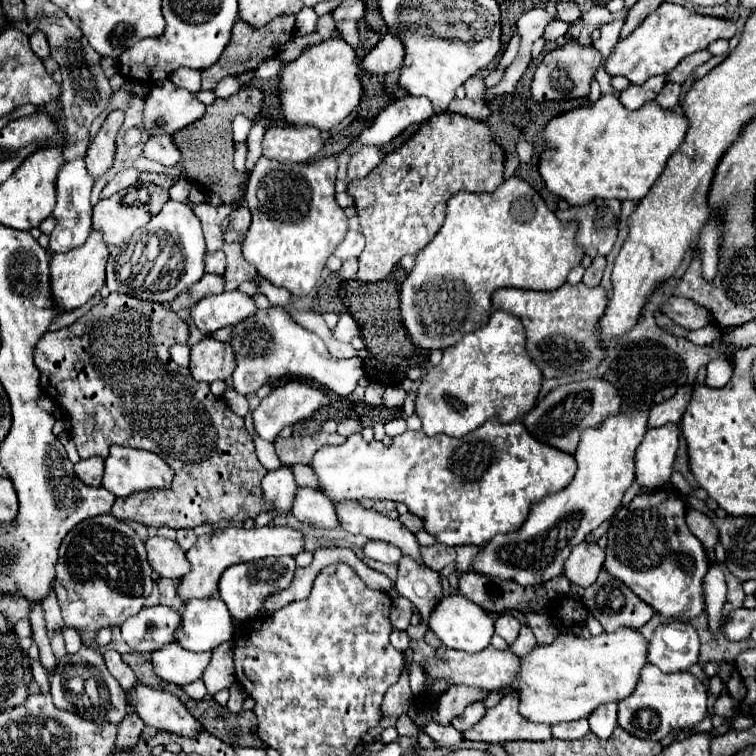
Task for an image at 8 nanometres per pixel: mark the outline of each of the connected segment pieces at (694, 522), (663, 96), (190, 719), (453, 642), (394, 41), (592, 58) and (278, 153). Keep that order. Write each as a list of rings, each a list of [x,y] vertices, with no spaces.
[[[688,510],[686,524],[692,530],[692,534],[698,538],[705,549],[713,549],[720,539],[719,531],[708,514],[698,510]]]
[[[666,82],[666,86],[662,88],[662,92],[656,96],[656,102],[664,108],[674,108],[680,100],[680,90],[682,86],[680,84],[672,84],[672,82]]]
[[[138,682],[134,692],[126,696],[126,702],[148,726],[158,730],[176,732],[182,736],[196,736],[202,730],[200,722],[170,692],[160,692]]]
[[[446,596],[436,604],[430,616],[430,630],[434,630],[434,634],[448,648],[476,654],[484,646],[490,646],[490,638],[494,634],[494,618],[484,608],[480,608],[478,604],[472,604],[464,596]]]
[[[386,34],[360,62],[360,68],[372,74],[388,74],[402,66],[404,60],[404,44],[400,44],[398,36]]]
[[[566,44],[554,52],[548,52],[534,74],[532,88],[530,88],[532,98],[536,102],[544,102],[544,100],[566,100],[566,98],[588,96],[590,82],[594,80],[594,74],[598,70],[600,62],[602,62],[602,56],[594,46]]]
[[[272,126],[264,134],[264,156],[278,162],[306,162],[316,156],[322,148],[322,138],[318,128],[296,128],[296,126]]]

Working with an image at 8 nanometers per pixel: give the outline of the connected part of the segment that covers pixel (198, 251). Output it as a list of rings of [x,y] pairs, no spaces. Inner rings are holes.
[[[168,200],[160,214],[156,214],[146,226],[136,230],[124,244],[110,252],[106,286],[110,292],[122,292],[142,300],[168,304],[184,288],[190,288],[204,276],[204,252],[206,246],[200,220],[192,212],[190,204]]]

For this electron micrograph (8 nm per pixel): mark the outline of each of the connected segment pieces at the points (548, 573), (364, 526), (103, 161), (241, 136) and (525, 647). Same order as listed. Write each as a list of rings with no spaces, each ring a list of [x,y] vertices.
[[[648,410],[608,416],[600,428],[588,428],[580,436],[574,452],[578,470],[568,488],[546,496],[532,506],[528,520],[506,536],[496,536],[480,548],[470,570],[502,580],[514,580],[522,586],[540,586],[562,574],[570,550],[604,520],[612,518],[624,492],[634,482],[634,452],[640,446],[648,422]]]
[[[344,500],[344,502],[334,502],[336,516],[340,520],[340,526],[350,532],[350,534],[362,534],[370,540],[384,540],[394,546],[398,546],[404,554],[414,556],[418,562],[420,560],[420,546],[416,538],[412,536],[410,530],[400,524],[400,520],[392,520],[372,508],[364,508],[356,500]]]
[[[114,110],[108,114],[104,124],[92,138],[90,148],[86,152],[86,166],[94,178],[100,178],[110,170],[110,164],[114,160],[114,150],[116,150],[116,134],[122,124],[124,124],[124,112]]]
[[[236,116],[232,122],[232,130],[234,130],[234,142],[244,142],[248,138],[248,130],[250,130],[250,120],[244,116]]]
[[[522,626],[520,636],[516,638],[516,642],[512,644],[510,650],[512,650],[516,656],[524,656],[524,654],[528,654],[534,646],[536,646],[536,638],[534,638],[532,630],[530,630],[528,626]]]

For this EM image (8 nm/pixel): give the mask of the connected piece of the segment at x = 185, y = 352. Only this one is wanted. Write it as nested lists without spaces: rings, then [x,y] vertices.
[[[177,344],[170,348],[170,356],[181,367],[188,367],[190,364],[190,348],[186,344]]]

